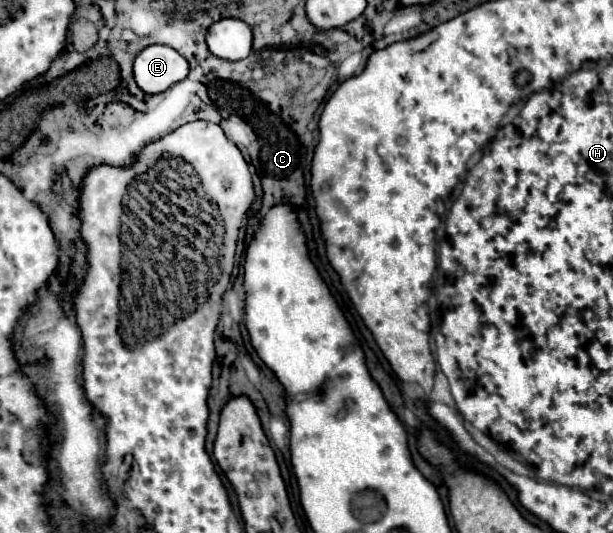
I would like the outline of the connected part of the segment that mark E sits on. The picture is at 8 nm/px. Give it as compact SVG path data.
M147 46L133 64L135 82L147 94L165 92L171 84L183 80L189 72L187 60L171 46Z

